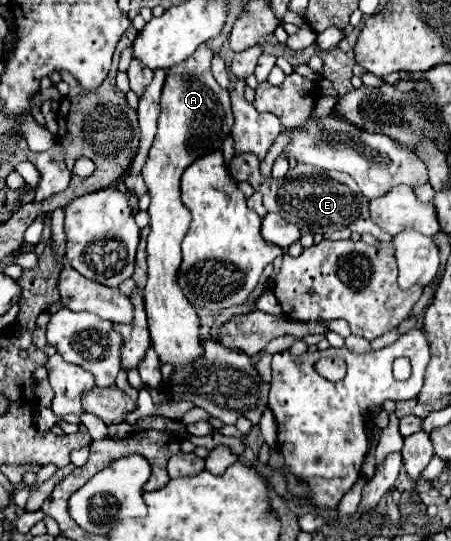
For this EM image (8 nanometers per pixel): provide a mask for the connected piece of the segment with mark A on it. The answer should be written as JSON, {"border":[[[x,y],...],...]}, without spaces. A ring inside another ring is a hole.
{"border":[[[201,44],[189,58],[177,64],[177,68],[169,68],[161,94],[161,114],[157,122],[159,130],[149,150],[145,168],[141,170],[151,196],[151,204],[147,210],[151,226],[151,232],[147,236],[149,278],[141,296],[145,302],[153,350],[159,354],[161,364],[171,364],[173,368],[193,364],[203,356],[199,316],[177,282],[177,272],[181,266],[181,240],[191,224],[189,208],[181,202],[179,180],[183,170],[193,160],[219,150],[233,128],[229,92],[223,90],[213,78],[211,58],[213,52],[207,48],[207,44]]]}

